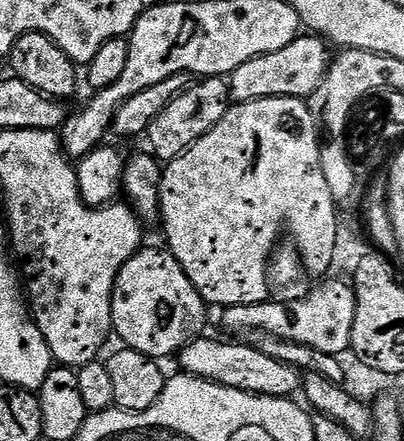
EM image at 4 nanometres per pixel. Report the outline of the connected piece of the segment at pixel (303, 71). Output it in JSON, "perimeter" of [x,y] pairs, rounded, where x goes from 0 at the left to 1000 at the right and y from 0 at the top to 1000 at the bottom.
{"perimeter":[[[745,77],[735,82],[718,104],[698,104],[698,113],[678,113],[678,122],[649,122],[639,132],[619,132],[619,141],[599,141],[589,159],[569,166],[569,218],[587,236],[629,231],[649,222],[738,222],[752,227],[767,222],[787,204],[800,186],[802,170],[812,163],[817,125],[814,102],[795,84],[780,77]]]}

